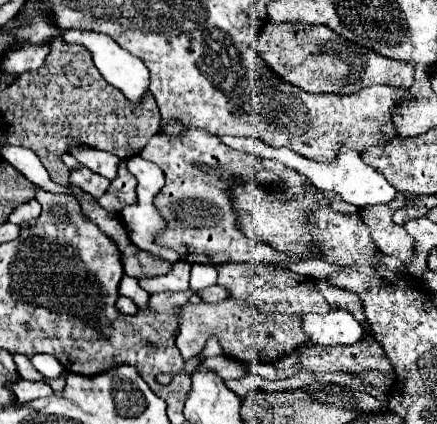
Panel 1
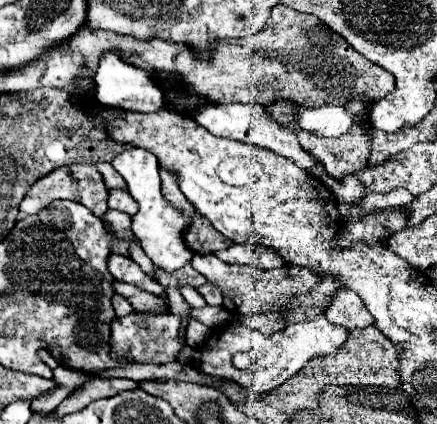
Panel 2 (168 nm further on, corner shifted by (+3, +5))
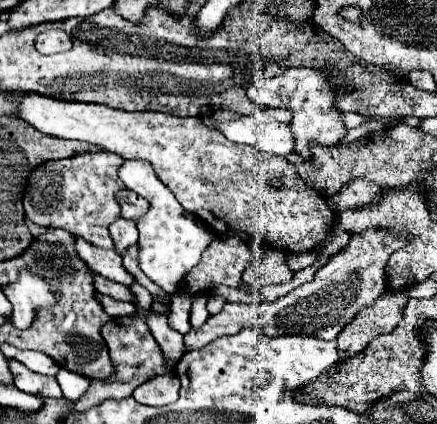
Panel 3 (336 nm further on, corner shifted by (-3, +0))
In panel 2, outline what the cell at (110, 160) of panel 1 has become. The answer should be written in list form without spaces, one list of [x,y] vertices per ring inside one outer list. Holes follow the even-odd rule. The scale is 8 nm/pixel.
[[[100,163],[100,165],[98,165],[98,171],[102,173],[108,189],[126,189],[124,179],[120,177],[120,173],[116,173],[116,169],[114,169],[110,163]]]

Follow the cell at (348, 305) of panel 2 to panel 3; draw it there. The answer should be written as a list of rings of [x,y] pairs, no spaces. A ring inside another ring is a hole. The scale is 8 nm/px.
[[[384,292],[382,298],[374,302],[374,306],[362,310],[362,314],[358,314],[358,318],[354,318],[354,322],[350,322],[350,326],[346,326],[346,330],[342,330],[336,340],[340,360],[348,360],[360,354],[370,344],[370,340],[392,332],[402,320],[406,304],[408,296],[404,292]]]

